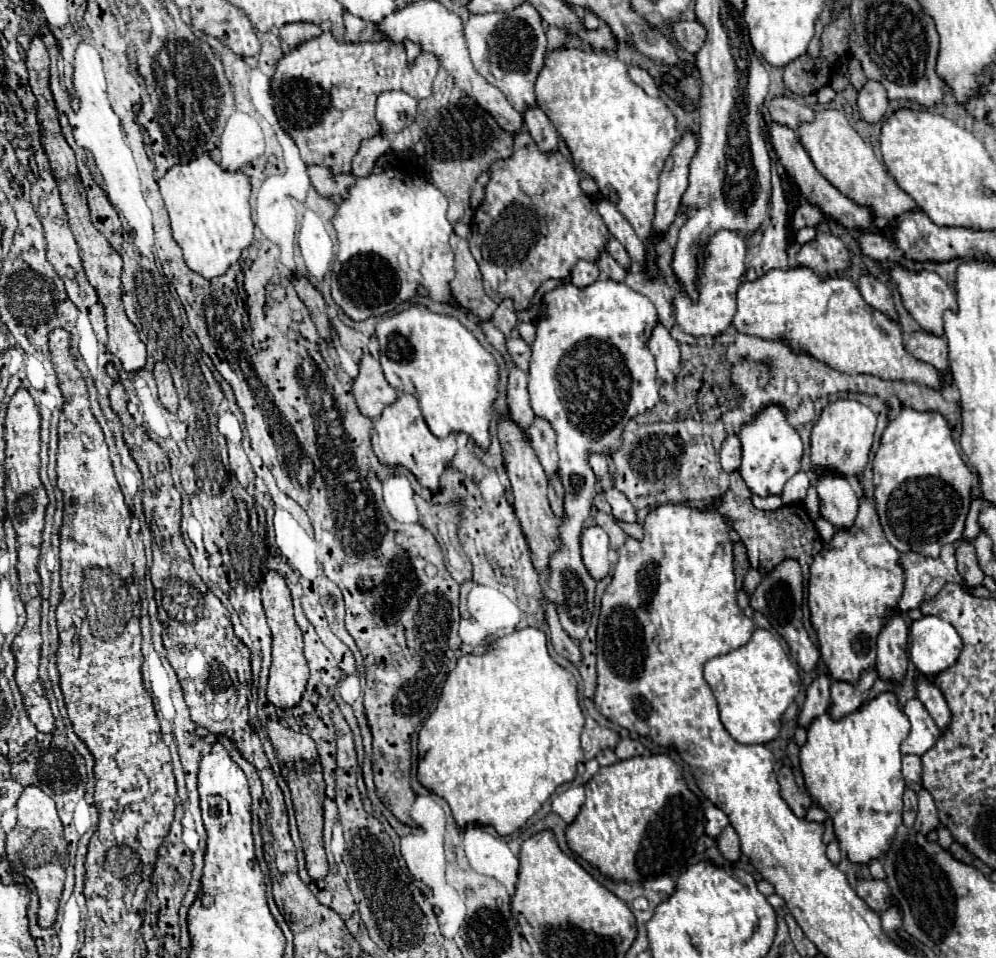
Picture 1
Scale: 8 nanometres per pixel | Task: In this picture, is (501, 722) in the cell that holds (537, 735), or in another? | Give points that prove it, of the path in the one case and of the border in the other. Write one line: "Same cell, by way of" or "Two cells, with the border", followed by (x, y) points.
Same cell, by way of (521, 720)

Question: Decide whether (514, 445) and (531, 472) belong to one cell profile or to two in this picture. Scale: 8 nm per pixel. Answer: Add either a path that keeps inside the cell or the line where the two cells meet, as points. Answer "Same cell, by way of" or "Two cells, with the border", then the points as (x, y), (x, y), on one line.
Same cell, by way of (520, 461)

